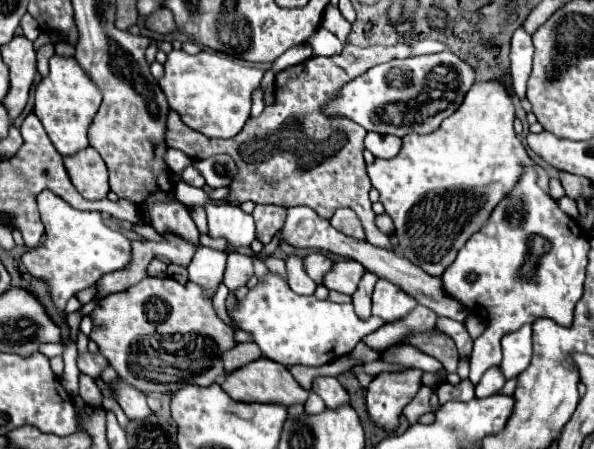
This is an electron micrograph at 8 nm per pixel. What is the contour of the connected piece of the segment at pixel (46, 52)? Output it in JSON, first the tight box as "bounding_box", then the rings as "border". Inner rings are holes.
{"bounding_box":[37,43,55,77],"border":[[[45,43],[37,49],[37,69],[41,73],[41,77],[45,77],[45,73],[49,73],[49,67],[47,67],[47,61],[55,55],[55,47],[53,43]]]}

